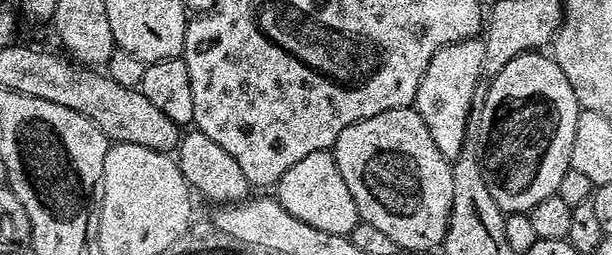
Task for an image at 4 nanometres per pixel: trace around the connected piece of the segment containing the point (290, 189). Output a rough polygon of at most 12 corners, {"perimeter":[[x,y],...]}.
{"perimeter":[[331,150],[279,178],[291,216],[349,236],[361,221]]}

